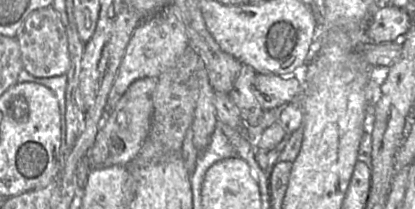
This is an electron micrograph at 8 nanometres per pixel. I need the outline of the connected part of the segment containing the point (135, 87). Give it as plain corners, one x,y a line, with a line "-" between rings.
145,77
135,80
114,108
105,116
93,145
89,149
90,169
106,168
114,165
126,166
135,158
147,138
153,112
152,96
157,86
157,78

